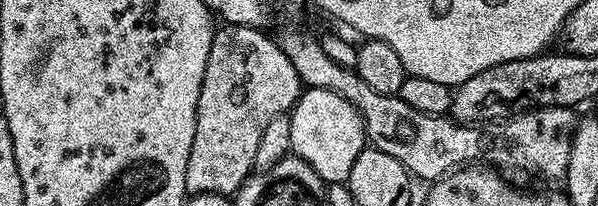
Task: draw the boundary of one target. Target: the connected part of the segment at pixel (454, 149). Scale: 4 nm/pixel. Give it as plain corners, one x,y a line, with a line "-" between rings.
285,32
279,36
279,43
283,54
291,58
291,66
295,66
295,74
299,74
302,85
305,88
318,88
319,90
335,90
347,102
351,102
359,110
359,114
365,123
365,135
368,143
374,148
383,150
383,154
391,154
409,171
410,177
418,181
429,180
436,182
442,176
448,176
450,172
462,167
472,165
482,156
486,165
492,166
502,174
514,172
517,176
538,176
542,185
557,186
562,183
567,174
567,168
571,162
571,142
573,131
577,129
578,113
571,108
530,108
527,112
521,112
508,120
494,122
485,127
477,127
472,124
458,124
448,115
428,116
419,114
419,110
411,110
407,102
403,102
398,95
388,96
379,94
379,90
371,90
363,78
359,78
356,70
343,68
339,62
333,62
323,52
320,39
308,36
305,32

